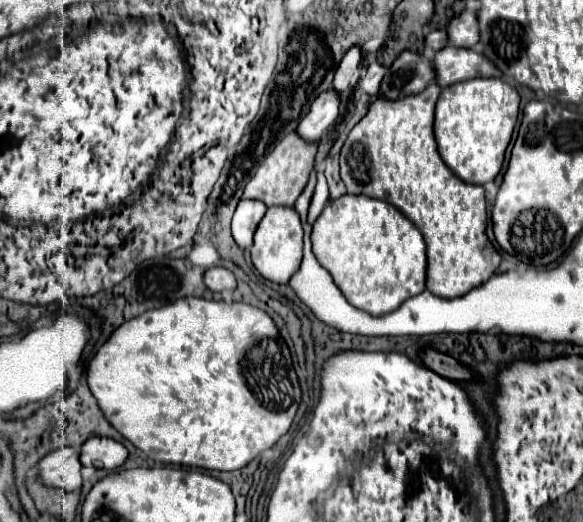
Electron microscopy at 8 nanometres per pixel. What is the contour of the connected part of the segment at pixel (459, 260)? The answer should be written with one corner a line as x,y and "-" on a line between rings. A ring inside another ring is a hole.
431,83
419,95
409,95
397,101
383,97
375,99
369,105
367,115
353,127
341,149
341,179
347,187
347,193
383,199
403,211
421,229
427,243
427,289
439,297
453,299
483,285
499,267
501,257
485,235
485,189
479,185
463,183
455,173
451,173
437,151
433,135
433,113
439,93
439,83

